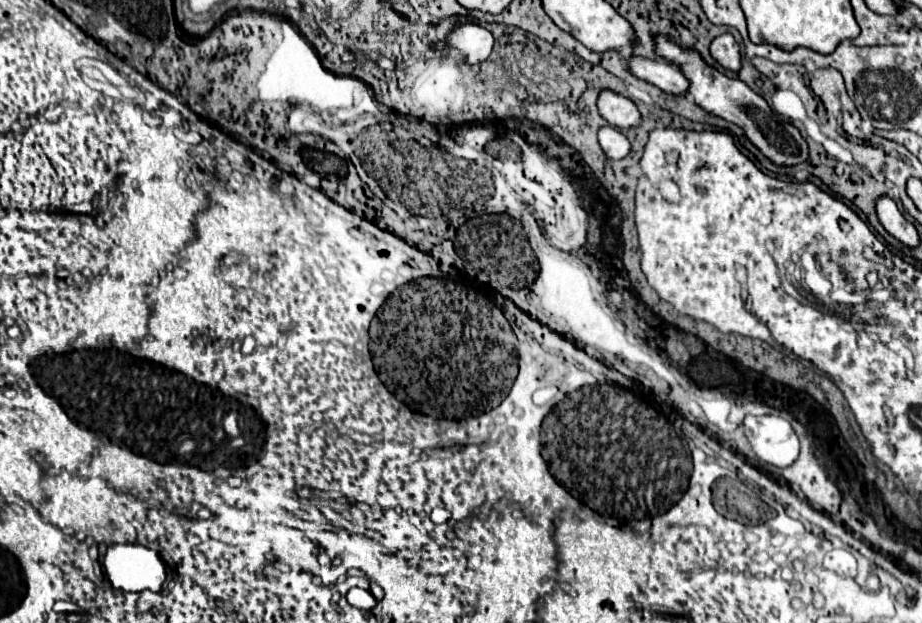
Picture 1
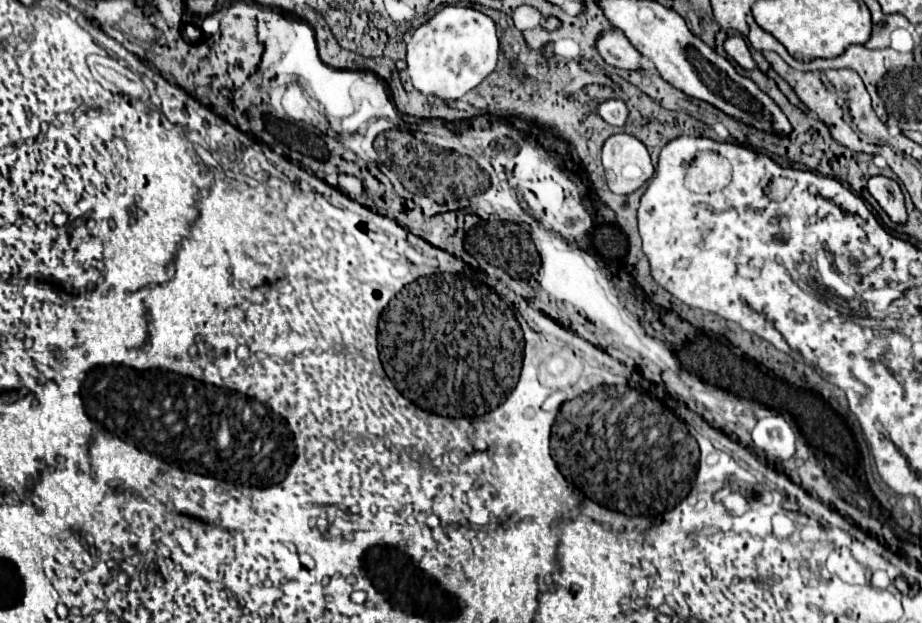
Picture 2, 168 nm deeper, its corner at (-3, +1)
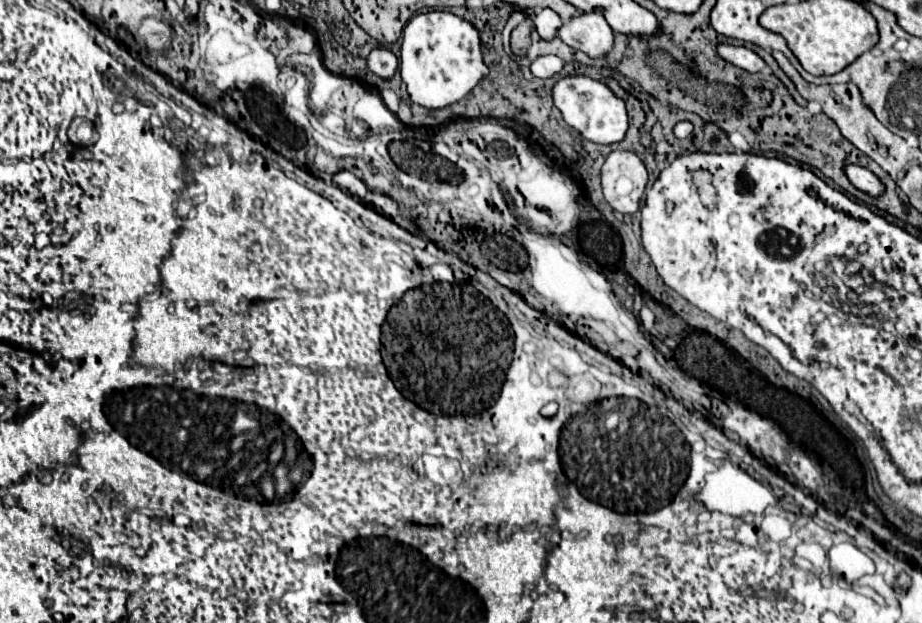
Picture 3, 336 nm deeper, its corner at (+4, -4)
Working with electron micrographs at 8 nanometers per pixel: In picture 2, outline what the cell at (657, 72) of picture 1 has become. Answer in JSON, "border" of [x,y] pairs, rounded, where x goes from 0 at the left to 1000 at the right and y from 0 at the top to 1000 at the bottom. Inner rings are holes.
{"border":[[[668,45],[653,51],[649,64],[649,83],[662,106],[668,106],[675,112],[694,112],[696,87]]]}

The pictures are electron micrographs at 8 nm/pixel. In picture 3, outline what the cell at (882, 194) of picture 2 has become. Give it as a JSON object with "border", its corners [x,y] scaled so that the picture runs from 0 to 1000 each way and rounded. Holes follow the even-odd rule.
{"border":[[[916,262],[916,265],[914,265],[914,274],[916,274],[919,287],[921,287],[930,303],[934,303],[934,307],[947,313],[947,316],[951,316],[951,313],[958,310],[956,291],[953,291],[943,271],[938,271],[938,268],[934,268],[934,265],[927,265],[927,262]]]}

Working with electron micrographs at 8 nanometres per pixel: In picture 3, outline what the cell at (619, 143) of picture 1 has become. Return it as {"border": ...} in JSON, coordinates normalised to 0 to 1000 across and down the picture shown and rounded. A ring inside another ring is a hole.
{"border":[[[665,242],[654,271],[654,310],[658,326],[671,342],[693,339],[702,300],[702,271],[687,242]]]}

